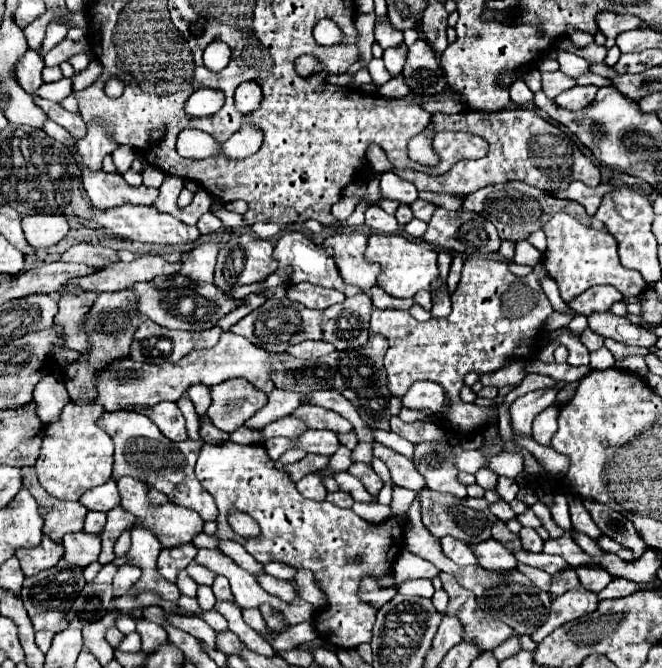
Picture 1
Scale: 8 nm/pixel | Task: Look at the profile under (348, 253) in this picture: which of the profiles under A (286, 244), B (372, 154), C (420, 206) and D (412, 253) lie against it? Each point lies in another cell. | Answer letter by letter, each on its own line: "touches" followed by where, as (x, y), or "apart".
A: touches (341, 275)
B: apart
C: apart
D: touches (370, 259)

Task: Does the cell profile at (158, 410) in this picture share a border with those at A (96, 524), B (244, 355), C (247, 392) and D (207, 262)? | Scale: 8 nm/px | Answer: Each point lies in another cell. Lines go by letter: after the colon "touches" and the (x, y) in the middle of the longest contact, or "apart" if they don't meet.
A: apart
B: touches (149, 405)
C: apart
D: apart

